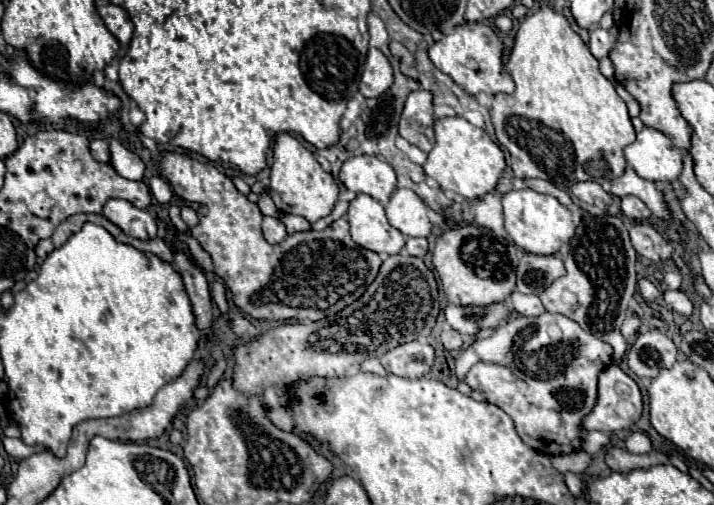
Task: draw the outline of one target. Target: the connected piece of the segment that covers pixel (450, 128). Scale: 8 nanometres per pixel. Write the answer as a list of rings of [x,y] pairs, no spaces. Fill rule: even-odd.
[[[438,118],[434,124],[436,142],[424,164],[426,176],[438,182],[442,190],[452,190],[464,198],[480,198],[492,192],[506,168],[506,158],[500,146],[486,134],[486,130],[472,126],[468,120]]]

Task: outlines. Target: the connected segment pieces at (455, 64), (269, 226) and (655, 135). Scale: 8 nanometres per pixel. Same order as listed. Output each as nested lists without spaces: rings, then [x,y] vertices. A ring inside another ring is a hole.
[[[464,22],[456,26],[452,34],[430,46],[428,56],[438,70],[448,74],[460,88],[464,88],[472,96],[476,96],[478,92],[498,94],[514,90],[514,82],[510,82],[510,76],[504,72],[502,66],[502,42],[496,30],[486,24]]]
[[[264,216],[262,234],[264,234],[264,238],[266,238],[268,244],[280,244],[288,236],[284,224],[278,218],[272,218],[272,216]]]
[[[644,128],[636,134],[636,142],[626,146],[624,152],[626,162],[644,180],[670,182],[682,172],[682,150],[660,130]]]

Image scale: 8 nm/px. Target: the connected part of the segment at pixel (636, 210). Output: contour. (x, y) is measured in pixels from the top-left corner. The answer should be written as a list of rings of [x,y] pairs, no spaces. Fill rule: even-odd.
[[[626,196],[626,198],[622,198],[622,212],[624,212],[628,218],[638,220],[638,222],[650,218],[650,210],[648,210],[646,204],[644,204],[640,198],[636,198],[636,196]]]

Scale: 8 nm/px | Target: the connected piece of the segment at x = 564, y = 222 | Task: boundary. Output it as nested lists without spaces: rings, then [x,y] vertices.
[[[530,188],[510,190],[502,198],[502,208],[504,208],[506,232],[526,252],[556,254],[562,248],[562,244],[570,244],[570,240],[574,238],[576,226],[572,222],[572,212],[564,204],[560,204],[554,196],[540,194]]]

